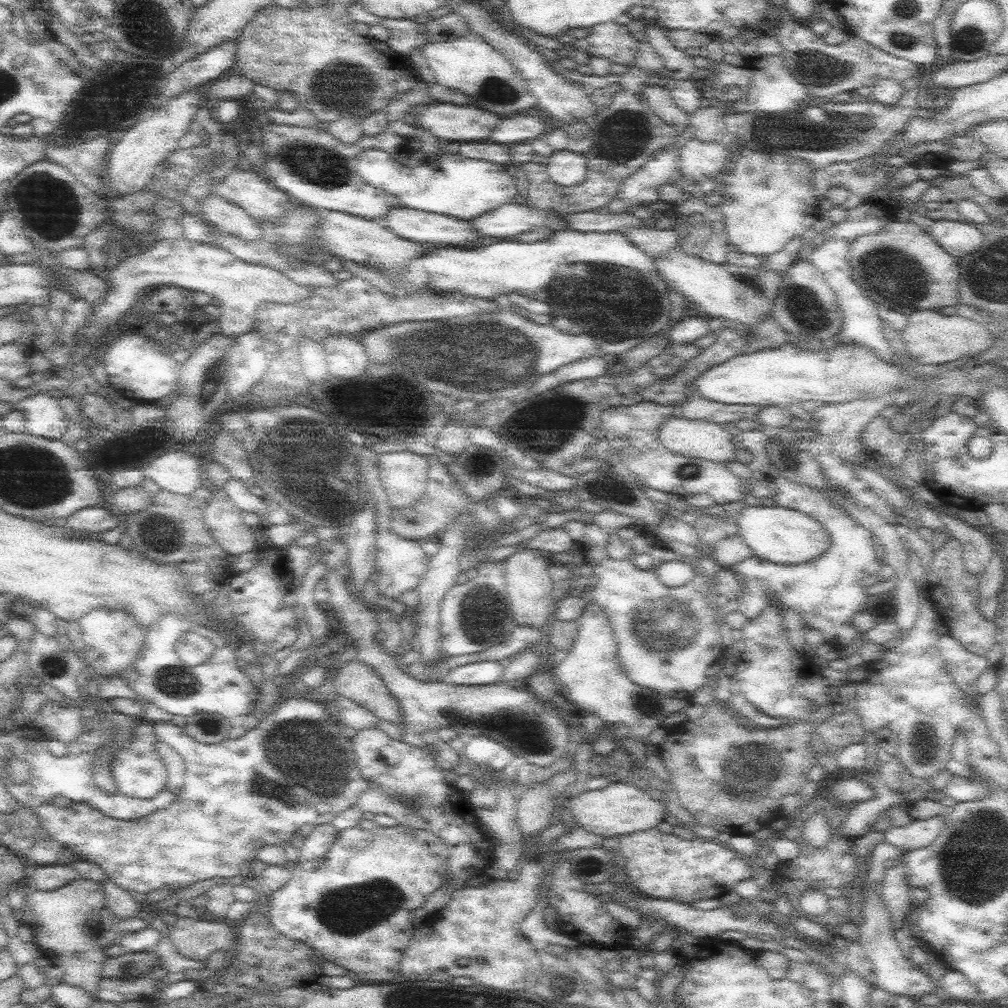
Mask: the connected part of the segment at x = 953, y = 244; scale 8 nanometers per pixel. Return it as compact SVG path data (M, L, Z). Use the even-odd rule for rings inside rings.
M944 220L934 223L936 242L940 243L952 256L957 259L978 250L984 242L984 235L979 226L968 221Z

